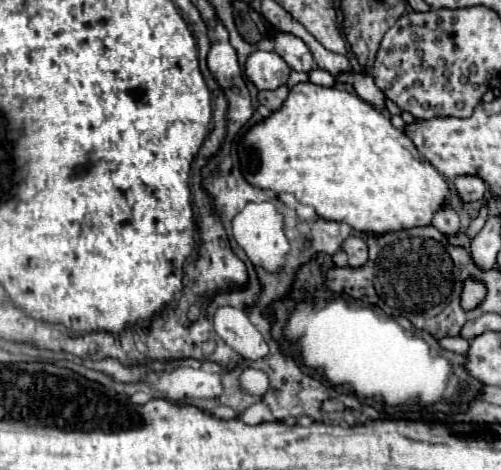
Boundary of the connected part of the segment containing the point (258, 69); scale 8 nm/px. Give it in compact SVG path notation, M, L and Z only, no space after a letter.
M253 51L245 61L245 75L257 89L277 89L289 77L289 65L271 51Z

